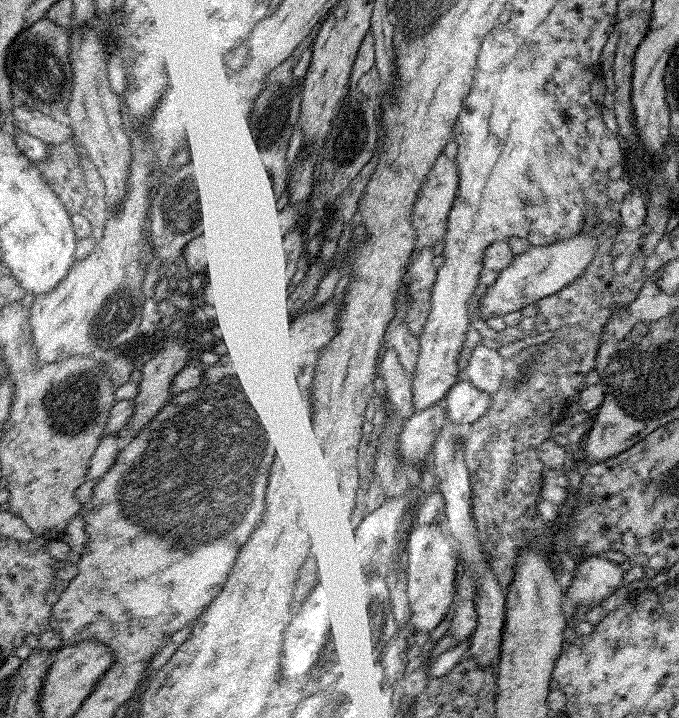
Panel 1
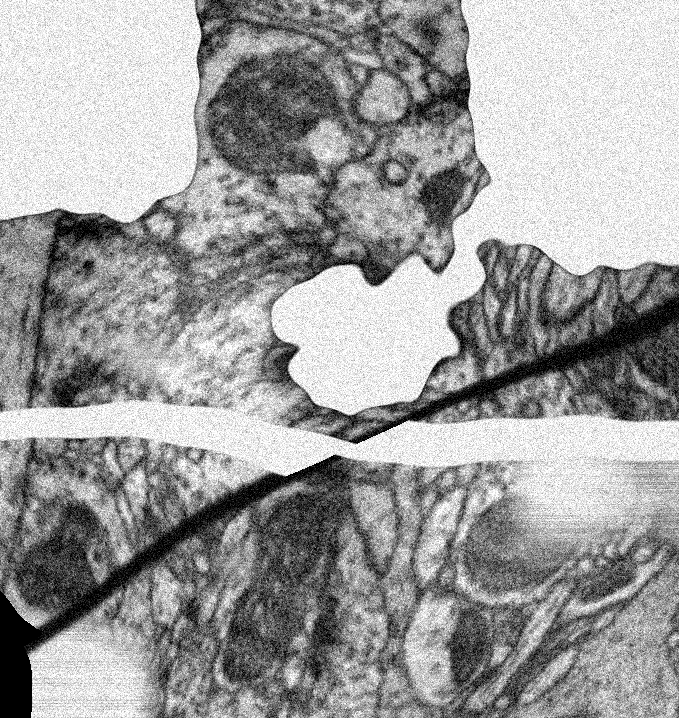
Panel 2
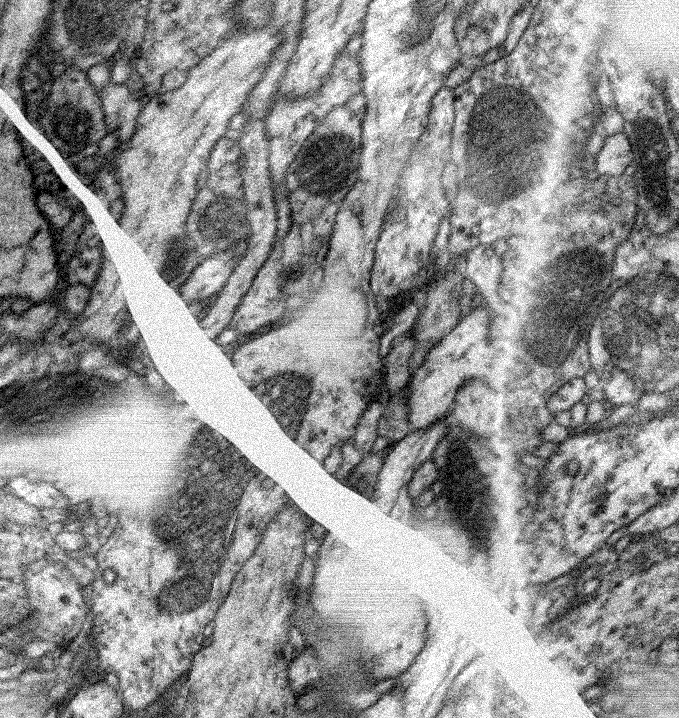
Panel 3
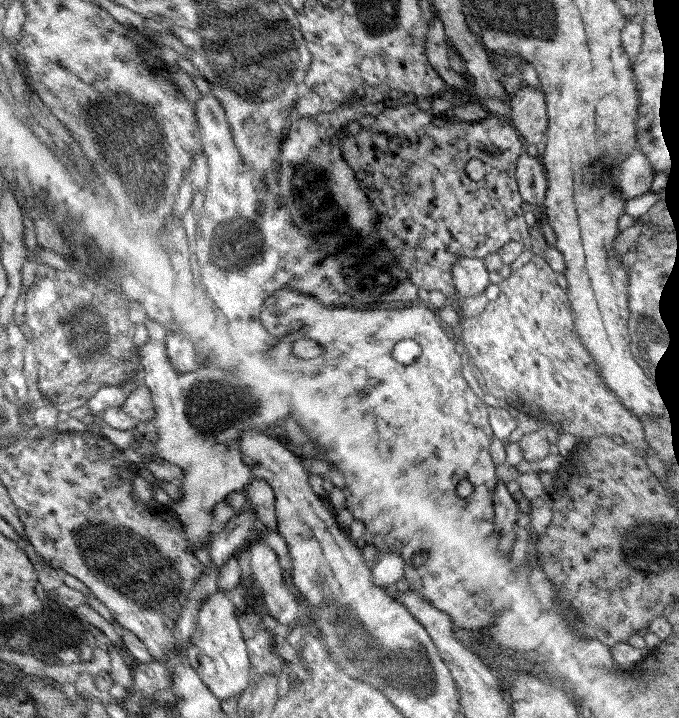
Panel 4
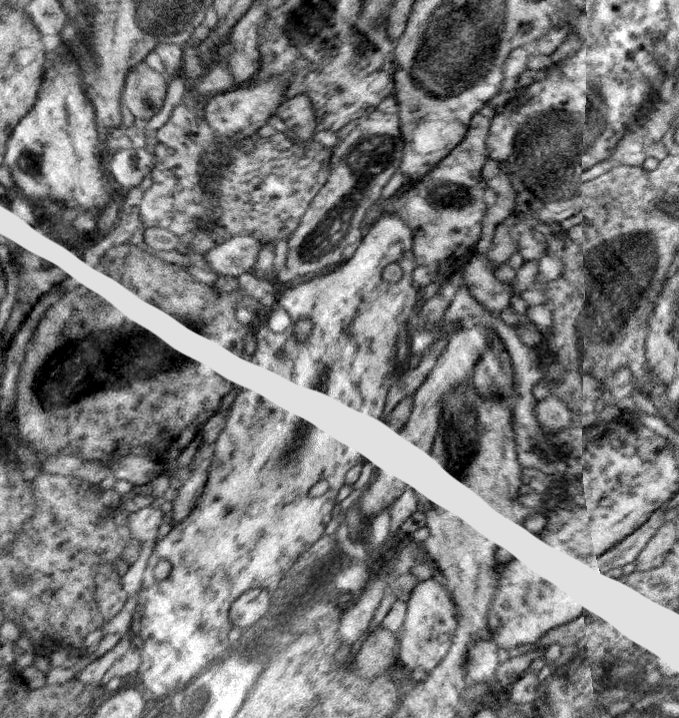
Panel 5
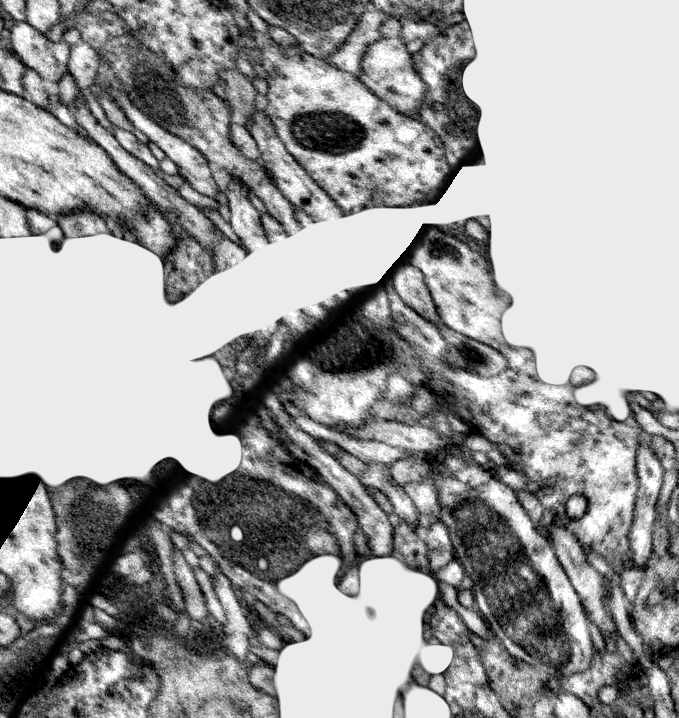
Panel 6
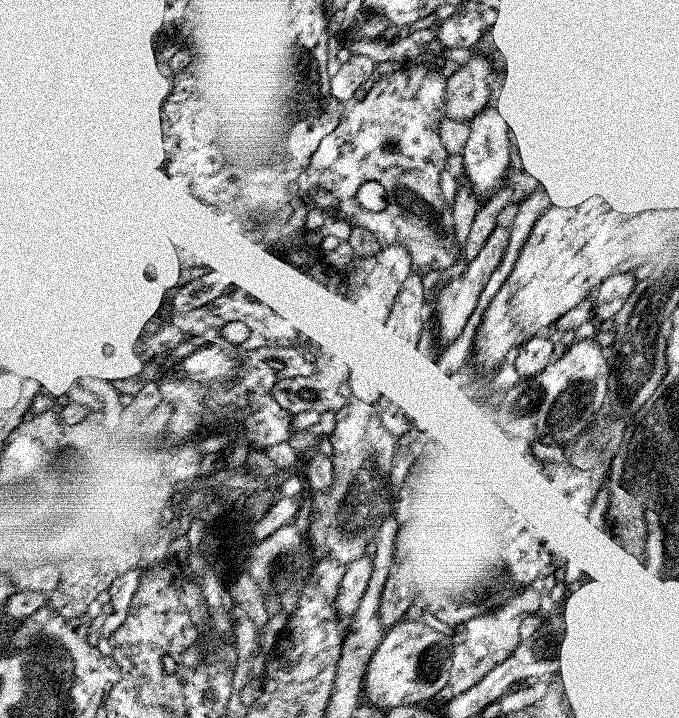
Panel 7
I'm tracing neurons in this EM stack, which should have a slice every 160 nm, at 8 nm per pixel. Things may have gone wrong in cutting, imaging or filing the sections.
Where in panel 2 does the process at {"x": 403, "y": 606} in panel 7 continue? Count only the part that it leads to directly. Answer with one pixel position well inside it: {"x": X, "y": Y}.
{"x": 432, "y": 552}

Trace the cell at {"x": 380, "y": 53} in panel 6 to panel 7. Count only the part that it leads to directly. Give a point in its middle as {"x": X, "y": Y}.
{"x": 345, "y": 84}

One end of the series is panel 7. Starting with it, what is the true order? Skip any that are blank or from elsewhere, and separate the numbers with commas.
7, 2, 6, 4, 5, 3, 1

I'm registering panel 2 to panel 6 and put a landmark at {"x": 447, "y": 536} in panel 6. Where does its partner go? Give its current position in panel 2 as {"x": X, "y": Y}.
{"x": 352, "y": 540}

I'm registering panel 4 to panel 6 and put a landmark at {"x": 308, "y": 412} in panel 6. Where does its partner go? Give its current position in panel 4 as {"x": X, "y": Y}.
{"x": 196, "y": 460}

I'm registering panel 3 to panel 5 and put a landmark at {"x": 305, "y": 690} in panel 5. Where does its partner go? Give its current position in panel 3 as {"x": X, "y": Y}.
{"x": 266, "y": 699}

